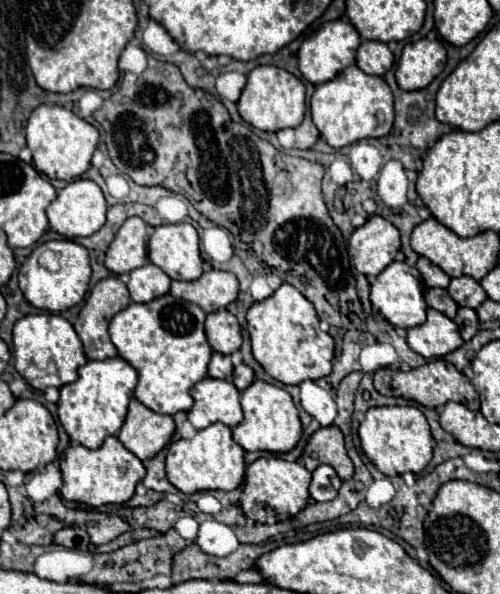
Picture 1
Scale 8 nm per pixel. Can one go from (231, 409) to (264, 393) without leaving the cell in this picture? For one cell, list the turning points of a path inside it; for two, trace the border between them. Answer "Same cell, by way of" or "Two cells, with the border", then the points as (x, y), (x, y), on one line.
Two cells, with the border (232, 429), (235, 426), (238, 426), (243, 421), (243, 411), (240, 403), (240, 393)

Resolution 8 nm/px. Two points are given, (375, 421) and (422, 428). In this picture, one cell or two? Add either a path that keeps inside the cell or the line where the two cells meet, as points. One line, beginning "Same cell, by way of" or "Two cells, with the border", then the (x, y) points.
Same cell, by way of (373, 433), (383, 428), (412, 438)

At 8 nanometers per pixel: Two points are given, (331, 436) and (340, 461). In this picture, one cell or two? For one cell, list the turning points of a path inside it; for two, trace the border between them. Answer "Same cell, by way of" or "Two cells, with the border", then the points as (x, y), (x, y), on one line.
Same cell, by way of (340, 448)

